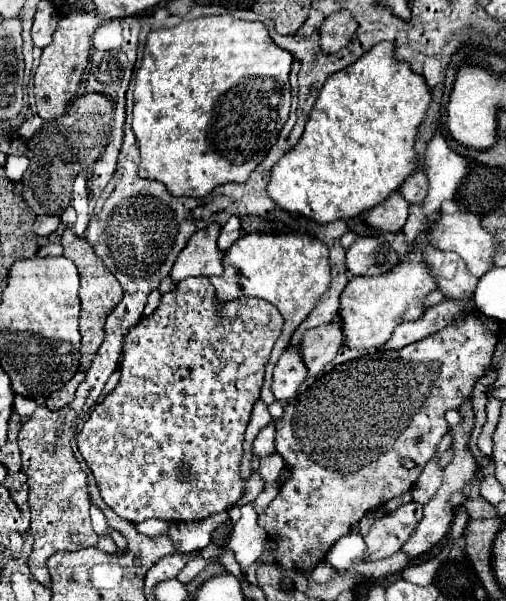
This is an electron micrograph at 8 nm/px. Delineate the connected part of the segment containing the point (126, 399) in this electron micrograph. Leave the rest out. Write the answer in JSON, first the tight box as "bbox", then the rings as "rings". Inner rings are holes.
{"bbox":[77,276,283,524],"rings":[[[205,276],[181,280],[173,292],[163,294],[159,308],[149,318],[143,318],[137,326],[133,326],[129,336],[125,336],[125,346],[123,346],[123,356],[121,356],[121,380],[119,380],[117,388],[111,394],[107,394],[101,404],[95,406],[89,420],[83,424],[83,428],[77,434],[79,452],[83,454],[87,466],[91,468],[91,472],[99,484],[101,496],[109,508],[113,508],[121,518],[133,520],[135,524],[149,520],[149,518],[189,522],[189,520],[203,520],[211,514],[229,510],[231,506],[235,506],[239,502],[239,498],[243,496],[243,490],[245,490],[245,480],[241,480],[241,474],[239,474],[241,456],[243,456],[243,448],[241,448],[243,434],[249,424],[251,408],[259,400],[261,384],[265,382],[265,378],[263,378],[265,364],[269,360],[275,340],[281,334],[281,328],[283,328],[283,318],[273,304],[269,304],[261,298],[237,298],[237,300],[219,304],[215,300],[215,288],[211,286],[209,278],[205,278]],[[181,464],[189,464],[189,468],[193,470],[193,478],[181,480],[177,476],[177,466],[181,466]]]}

